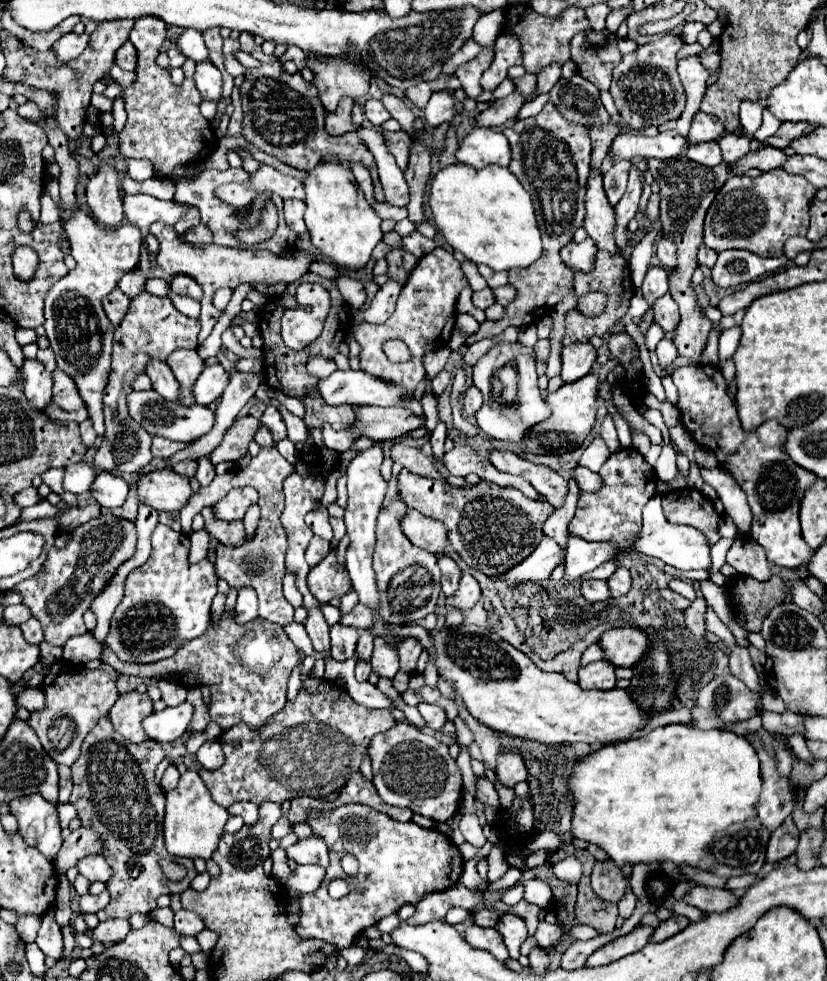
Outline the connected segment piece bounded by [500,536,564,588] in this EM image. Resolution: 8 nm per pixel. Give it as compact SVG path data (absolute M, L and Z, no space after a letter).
M544 536L542 542L536 546L536 550L518 566L514 566L508 574L504 574L504 578L500 580L504 580L510 588L516 588L526 582L546 580L552 574L552 570L560 564L562 556L564 556L562 548L552 538Z

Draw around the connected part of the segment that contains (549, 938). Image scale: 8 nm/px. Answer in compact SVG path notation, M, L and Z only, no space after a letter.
M542 920L542 922L538 924L538 930L536 930L534 936L536 936L538 944L540 944L542 948L546 948L546 946L550 946L550 944L554 944L554 942L560 940L562 930L558 928L558 924L550 924L550 922Z

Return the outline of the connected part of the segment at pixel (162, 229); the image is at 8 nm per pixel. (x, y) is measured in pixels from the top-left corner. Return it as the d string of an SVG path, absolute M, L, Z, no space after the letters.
M152 224L150 232L158 238L160 242L160 252L158 252L158 266L170 274L176 272L184 272L190 274L192 278L196 278L200 282L203 289L203 298L200 302L200 322L202 322L202 330L198 334L198 342L204 342L214 324L218 322L220 314L212 304L212 294L220 288L220 286L228 286L228 288L236 288L242 282L264 282L264 284L290 284L298 278L302 278L306 272L310 272L310 264L316 260L308 250L292 250L284 256L274 256L268 250L238 250L238 248L226 248L226 246L218 246L218 244L208 244L208 246L192 246L188 244L182 236L178 236L172 228L168 228L166 224Z

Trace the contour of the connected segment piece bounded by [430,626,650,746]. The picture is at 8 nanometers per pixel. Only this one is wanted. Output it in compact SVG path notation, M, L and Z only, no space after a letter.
M460 626L456 630L442 628L438 634L430 634L436 648L436 666L440 676L444 676L462 696L470 714L486 724L492 730L502 734L510 734L514 738L528 738L538 740L544 744L576 744L584 742L590 746L610 744L618 740L628 740L634 732L648 724L648 716L632 704L632 698L626 690L612 688L612 690L582 690L576 682L566 680L562 674L556 672L542 672L538 670L532 660L510 646L508 642L500 640L496 632L480 626Z

